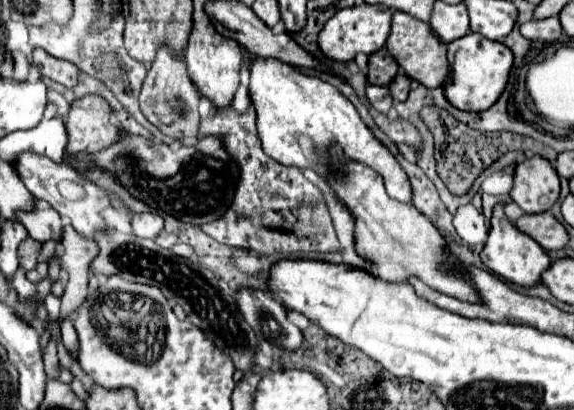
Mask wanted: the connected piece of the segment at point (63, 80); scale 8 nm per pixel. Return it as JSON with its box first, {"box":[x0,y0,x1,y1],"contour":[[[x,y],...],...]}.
{"box":[33,49,79,89],"contour":[[[35,49],[33,51],[33,67],[37,71],[41,71],[43,77],[49,77],[51,81],[61,83],[67,89],[73,89],[77,85],[79,69],[69,61],[61,61],[61,59],[51,57],[43,49]]]}

